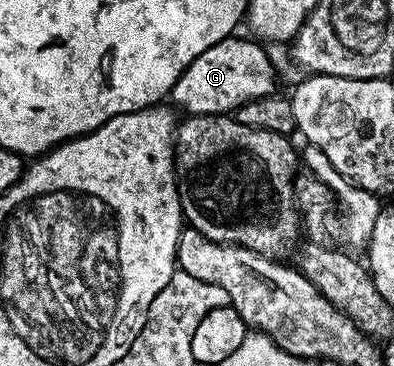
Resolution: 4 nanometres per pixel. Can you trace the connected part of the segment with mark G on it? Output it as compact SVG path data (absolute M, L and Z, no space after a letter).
M239 35L226 36L217 46L209 46L205 54L197 54L197 58L189 62L169 97L176 109L184 108L184 113L192 116L222 116L234 113L253 98L265 98L276 91L275 68L263 49L266 47L258 39Z

